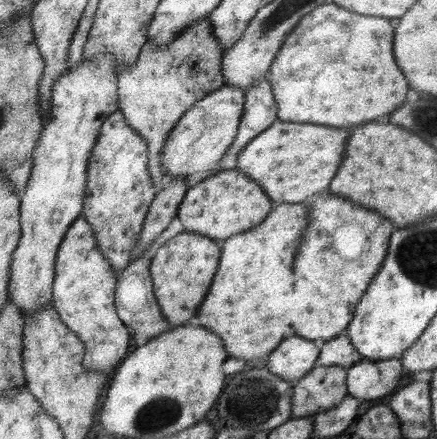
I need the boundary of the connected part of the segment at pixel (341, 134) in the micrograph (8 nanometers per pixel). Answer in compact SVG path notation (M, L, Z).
M276 121L239 153L234 165L248 173L256 183L264 185L264 191L274 201L302 203L308 197L330 189L330 183L342 165L348 137L346 131L336 127Z

